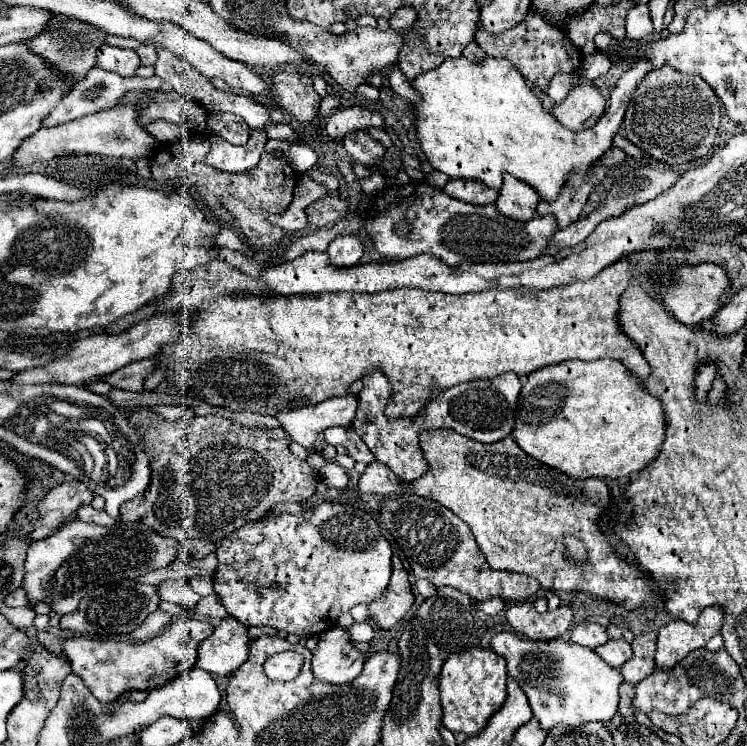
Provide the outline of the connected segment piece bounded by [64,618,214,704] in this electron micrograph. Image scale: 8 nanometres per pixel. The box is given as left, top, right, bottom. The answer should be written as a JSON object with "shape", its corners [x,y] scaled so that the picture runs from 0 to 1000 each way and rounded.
{"shape":[[[241,828],[225,836],[214,853],[206,853],[187,863],[174,861],[126,861],[112,853],[99,853],[86,861],[86,877],[94,885],[96,901],[112,912],[120,928],[134,941],[150,941],[166,928],[179,925],[201,926],[228,909],[260,895],[265,882],[265,869],[270,858],[284,850],[286,839],[278,831]]]}

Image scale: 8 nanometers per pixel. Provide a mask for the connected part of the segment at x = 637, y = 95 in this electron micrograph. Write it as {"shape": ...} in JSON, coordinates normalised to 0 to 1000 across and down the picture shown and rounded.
{"shape":[[[884,91],[867,97],[849,121],[835,155],[835,174],[838,185],[867,209],[892,220],[921,220],[956,201],[964,158],[964,134],[937,102],[918,102],[902,91]]]}

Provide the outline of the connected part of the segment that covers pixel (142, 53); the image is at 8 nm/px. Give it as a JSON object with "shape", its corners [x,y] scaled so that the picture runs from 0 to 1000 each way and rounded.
{"shape":[[[190,59],[190,62],[185,62],[185,64],[182,64],[182,70],[185,70],[185,75],[187,75],[190,88],[206,88],[206,80],[209,80],[209,67],[206,67],[203,62]]]}

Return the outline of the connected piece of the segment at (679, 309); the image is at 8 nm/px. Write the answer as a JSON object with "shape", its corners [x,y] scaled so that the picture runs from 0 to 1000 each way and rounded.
{"shape":[[[934,354],[929,359],[910,359],[905,367],[905,378],[897,386],[886,386],[884,399],[886,405],[894,410],[894,416],[902,421],[905,429],[910,429],[916,437],[934,437],[940,429],[950,426],[961,413],[964,413],[964,399],[967,394],[972,394],[972,389],[977,386],[977,375],[972,370],[972,365],[959,357],[959,354]]]}

